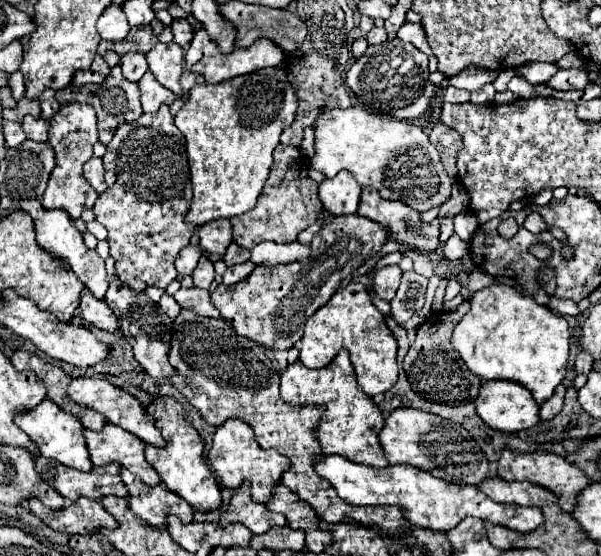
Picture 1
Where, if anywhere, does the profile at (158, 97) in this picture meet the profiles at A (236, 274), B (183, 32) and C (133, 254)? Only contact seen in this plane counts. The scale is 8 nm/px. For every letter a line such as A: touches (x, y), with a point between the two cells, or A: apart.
A: apart
B: apart
C: touches (157, 109)

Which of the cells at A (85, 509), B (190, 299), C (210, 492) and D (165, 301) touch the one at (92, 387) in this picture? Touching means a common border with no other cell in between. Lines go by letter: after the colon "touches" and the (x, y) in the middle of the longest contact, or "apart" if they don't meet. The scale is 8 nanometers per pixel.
A: apart
B: apart
C: touches (156, 427)
D: apart

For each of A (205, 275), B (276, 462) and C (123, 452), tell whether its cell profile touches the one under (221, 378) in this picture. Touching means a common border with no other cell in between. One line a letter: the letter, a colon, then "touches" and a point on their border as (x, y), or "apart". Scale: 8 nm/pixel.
A: apart
B: touches (257, 442)
C: apart

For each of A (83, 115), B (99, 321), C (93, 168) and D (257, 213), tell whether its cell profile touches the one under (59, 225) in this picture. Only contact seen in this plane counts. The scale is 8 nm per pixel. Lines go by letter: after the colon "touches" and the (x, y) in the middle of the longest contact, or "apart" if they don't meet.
A: touches (56, 209)
B: touches (96, 296)
C: apart
D: apart

